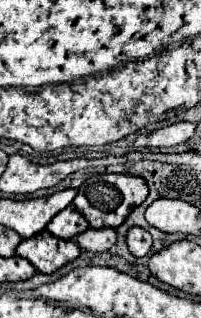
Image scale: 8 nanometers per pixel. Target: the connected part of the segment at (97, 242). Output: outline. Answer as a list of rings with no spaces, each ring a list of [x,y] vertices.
[[[102,227],[102,229],[88,229],[82,235],[76,237],[76,243],[92,253],[102,253],[110,251],[110,247],[116,243],[116,231],[112,227]]]

